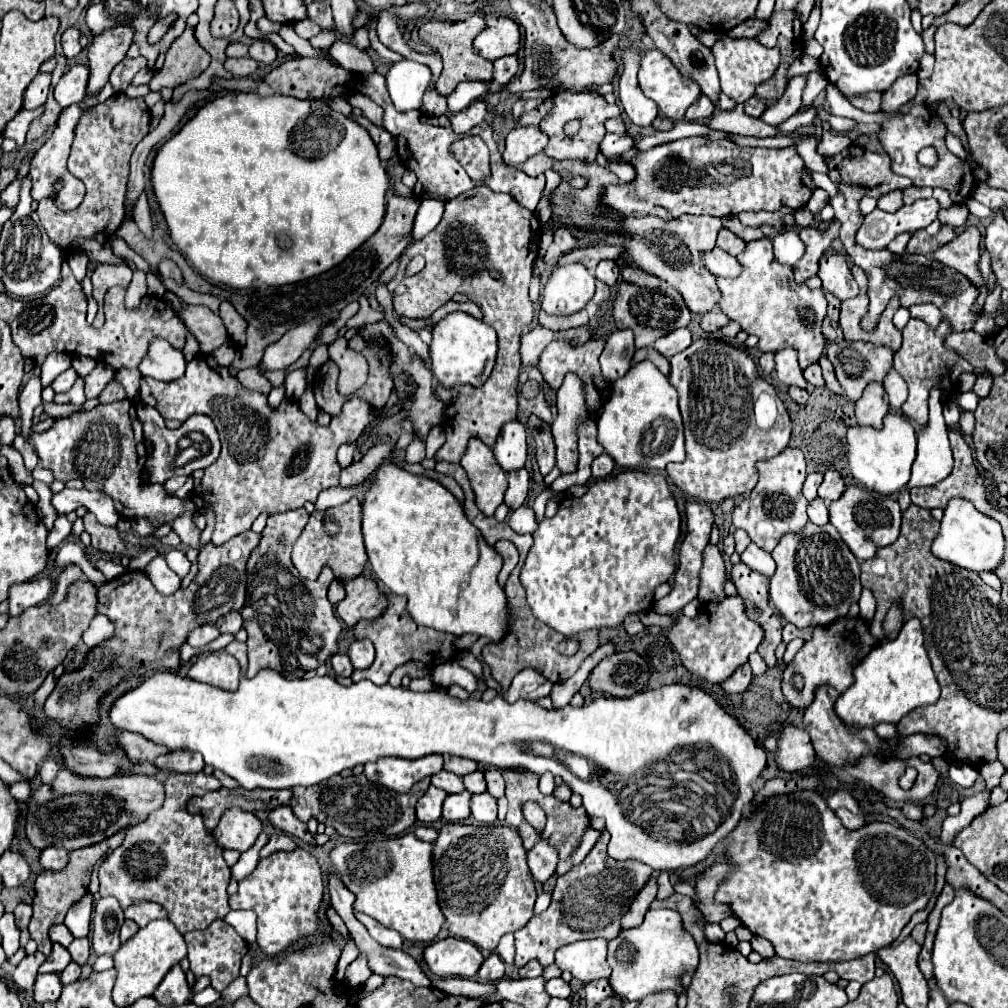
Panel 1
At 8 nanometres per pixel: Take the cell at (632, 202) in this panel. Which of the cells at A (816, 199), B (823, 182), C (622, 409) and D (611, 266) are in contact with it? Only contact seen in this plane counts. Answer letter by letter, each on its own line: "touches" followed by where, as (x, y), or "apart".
A: touches (810, 197)
B: touches (812, 180)
C: apart
D: apart

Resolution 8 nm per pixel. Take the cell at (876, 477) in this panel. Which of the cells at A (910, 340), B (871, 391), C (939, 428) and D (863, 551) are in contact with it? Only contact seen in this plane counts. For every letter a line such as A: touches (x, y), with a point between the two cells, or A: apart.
A: touches (909, 420)
B: touches (875, 427)
C: touches (915, 457)
D: touches (875, 492)

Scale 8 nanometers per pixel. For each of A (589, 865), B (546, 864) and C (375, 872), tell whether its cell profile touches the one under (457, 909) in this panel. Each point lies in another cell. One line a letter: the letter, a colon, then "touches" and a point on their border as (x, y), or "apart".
A: touches (524, 926)
B: touches (529, 867)
C: touches (435, 886)

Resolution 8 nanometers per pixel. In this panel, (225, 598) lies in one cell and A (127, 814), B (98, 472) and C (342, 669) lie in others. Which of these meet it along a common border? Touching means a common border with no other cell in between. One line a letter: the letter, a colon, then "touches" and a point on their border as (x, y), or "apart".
A: touches (96, 776)
B: touches (182, 513)
C: apart

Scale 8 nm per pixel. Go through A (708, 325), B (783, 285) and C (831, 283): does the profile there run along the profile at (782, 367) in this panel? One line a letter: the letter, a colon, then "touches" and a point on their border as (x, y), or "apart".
A: apart
B: touches (795, 352)
C: apart

